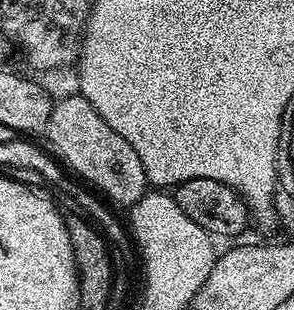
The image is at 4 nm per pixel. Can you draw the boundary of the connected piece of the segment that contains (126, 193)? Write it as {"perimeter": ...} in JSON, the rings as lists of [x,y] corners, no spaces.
{"perimeter":[[[74,94],[58,99],[53,105],[43,136],[49,139],[48,147],[52,155],[74,177],[82,176],[86,180],[82,181],[96,189],[106,201],[114,205],[132,206],[145,197],[150,182],[145,177],[143,162],[139,162],[139,154],[131,150],[131,142],[115,134],[115,130],[111,130],[111,126],[99,118],[99,110],[95,110],[85,96]]]}

